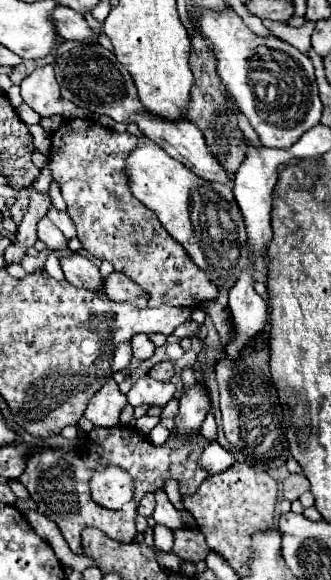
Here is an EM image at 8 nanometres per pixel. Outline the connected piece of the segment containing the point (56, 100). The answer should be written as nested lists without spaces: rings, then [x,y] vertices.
[[[54,64],[36,68],[32,74],[28,74],[22,80],[20,88],[22,88],[24,102],[40,116],[60,115],[66,120],[90,119],[92,116],[88,109],[81,108],[80,110],[74,102],[68,102],[62,98],[60,86],[58,86],[56,74],[54,74]]]

